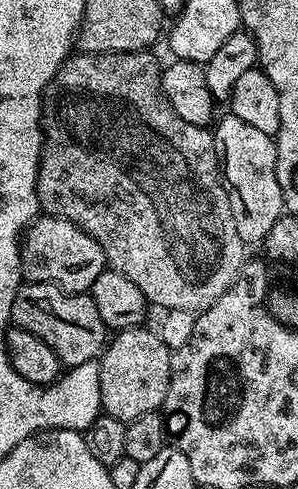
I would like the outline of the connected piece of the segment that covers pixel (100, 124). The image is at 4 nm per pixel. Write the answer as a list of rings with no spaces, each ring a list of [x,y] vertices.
[[[143,51],[140,53],[84,53],[79,52],[77,55],[71,56],[67,61],[58,68],[58,74],[50,81],[49,87],[46,88],[42,95],[42,157],[38,160],[38,208],[43,214],[52,217],[62,217],[65,221],[71,221],[76,227],[83,229],[88,235],[92,235],[92,239],[96,239],[96,243],[100,243],[100,247],[106,256],[106,264],[111,269],[115,269],[120,275],[128,275],[128,279],[132,279],[132,283],[136,283],[136,287],[140,287],[140,291],[144,291],[147,302],[151,306],[159,305],[159,310],[175,309],[176,311],[188,311],[192,314],[204,312],[208,307],[212,307],[212,303],[216,303],[216,299],[220,299],[220,295],[224,295],[224,291],[228,291],[228,287],[232,287],[232,283],[236,279],[236,275],[240,271],[240,267],[248,259],[247,242],[240,239],[240,231],[236,231],[236,219],[232,219],[232,207],[228,203],[228,195],[224,178],[220,172],[220,162],[216,155],[216,143],[214,142],[213,132],[205,125],[193,125],[192,123],[184,123],[184,119],[180,119],[180,115],[176,115],[176,111],[172,111],[172,107],[168,103],[168,99],[162,90],[162,69],[158,61],[153,57],[153,52]]]

